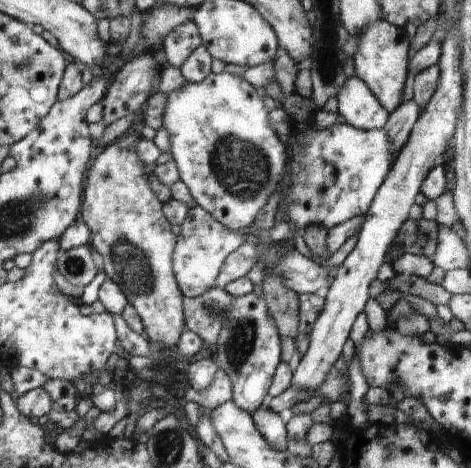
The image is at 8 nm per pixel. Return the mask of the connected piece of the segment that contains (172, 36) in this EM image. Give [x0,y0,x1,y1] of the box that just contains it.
[160,20,201,69]

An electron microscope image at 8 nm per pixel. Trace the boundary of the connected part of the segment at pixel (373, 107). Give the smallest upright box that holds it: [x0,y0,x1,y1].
[337,78,390,130]

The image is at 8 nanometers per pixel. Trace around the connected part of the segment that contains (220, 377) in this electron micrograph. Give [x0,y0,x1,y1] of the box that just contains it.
[185,369,234,410]

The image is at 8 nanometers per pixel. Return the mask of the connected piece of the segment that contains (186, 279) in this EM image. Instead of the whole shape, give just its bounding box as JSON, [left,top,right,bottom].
[173,206,255,298]

